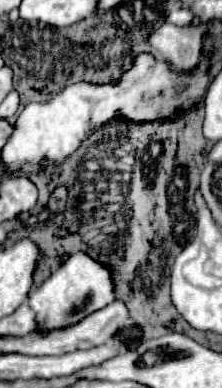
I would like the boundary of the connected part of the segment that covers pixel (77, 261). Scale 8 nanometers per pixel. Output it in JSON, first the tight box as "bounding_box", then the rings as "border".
{"bounding_box":[29,252,117,330],"border":[[[85,252],[73,254],[57,272],[53,272],[37,290],[29,294],[29,306],[37,314],[37,322],[41,330],[71,326],[79,322],[87,314],[111,304],[117,298],[117,288],[113,280],[113,268],[91,258]]]}

